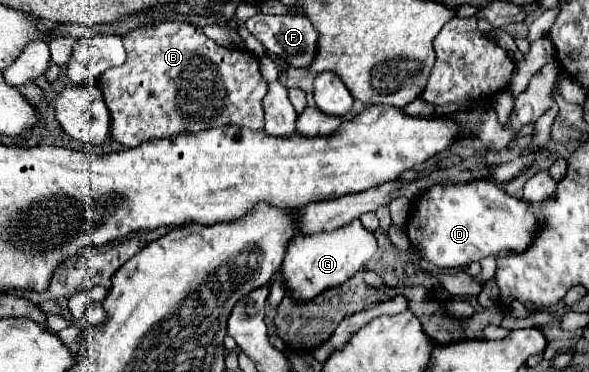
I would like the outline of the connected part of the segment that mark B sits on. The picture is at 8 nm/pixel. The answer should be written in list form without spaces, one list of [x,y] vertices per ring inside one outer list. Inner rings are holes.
[[[162,22],[138,28],[124,36],[124,48],[128,54],[126,62],[106,70],[98,82],[106,106],[112,112],[112,138],[116,142],[122,142],[128,148],[138,148],[154,138],[172,138],[182,132],[196,134],[224,124],[238,124],[252,130],[264,128],[262,98],[266,96],[266,80],[260,74],[258,58],[254,54],[218,46],[204,36],[202,28],[182,22]]]

